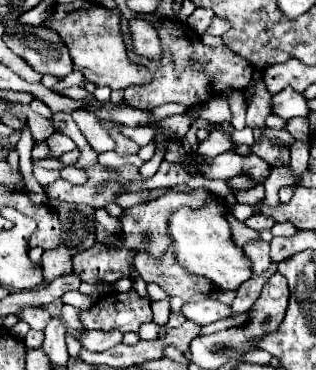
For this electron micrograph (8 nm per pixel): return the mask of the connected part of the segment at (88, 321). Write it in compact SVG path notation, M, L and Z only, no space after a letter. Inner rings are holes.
M135 290L111 292L99 298L89 310L81 312L85 330L137 332L141 324L151 320L153 312L149 306L149 298L141 298Z

